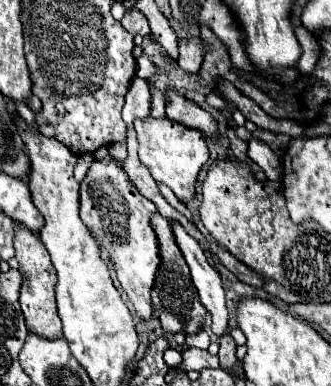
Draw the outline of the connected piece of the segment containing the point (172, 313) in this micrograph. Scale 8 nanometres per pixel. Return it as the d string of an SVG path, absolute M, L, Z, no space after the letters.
M154 213L150 219L150 225L156 233L158 239L158 247L160 247L160 269L156 273L156 281L152 287L152 305L154 311L158 311L158 319L164 327L164 331L168 333L198 333L202 329L206 311L204 305L200 303L200 297L196 295L196 287L192 287L190 281L190 269L176 245L176 237L172 233L172 223L168 219L164 219L160 213Z

